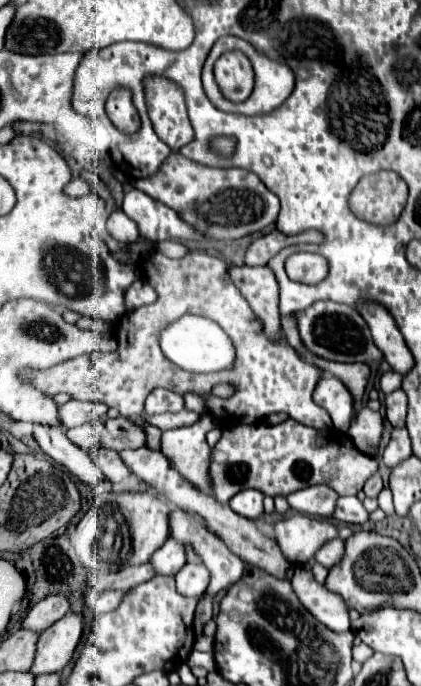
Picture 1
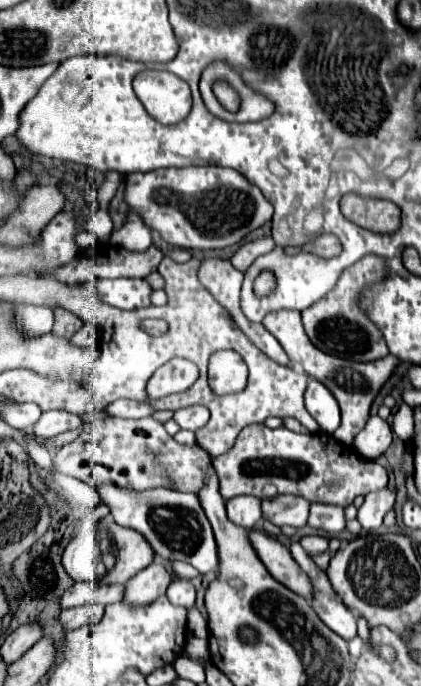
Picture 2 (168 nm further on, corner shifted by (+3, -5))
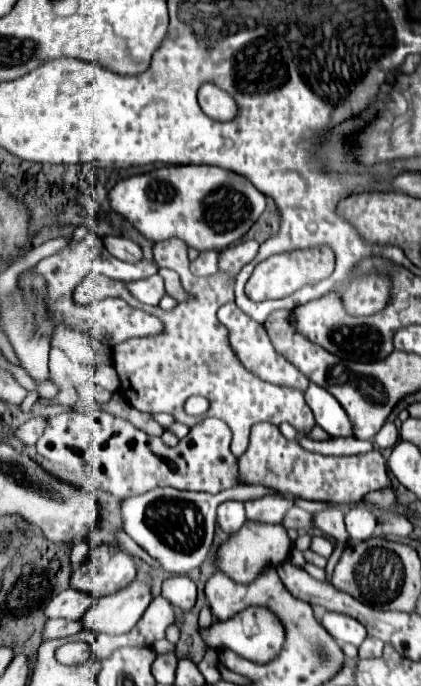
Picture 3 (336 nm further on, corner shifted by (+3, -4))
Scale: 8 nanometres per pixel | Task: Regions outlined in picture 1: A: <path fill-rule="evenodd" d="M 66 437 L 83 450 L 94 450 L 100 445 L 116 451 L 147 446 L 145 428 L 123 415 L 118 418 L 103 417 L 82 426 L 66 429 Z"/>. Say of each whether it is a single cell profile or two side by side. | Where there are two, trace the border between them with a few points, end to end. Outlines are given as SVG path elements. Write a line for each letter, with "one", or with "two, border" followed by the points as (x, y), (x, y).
A: one

